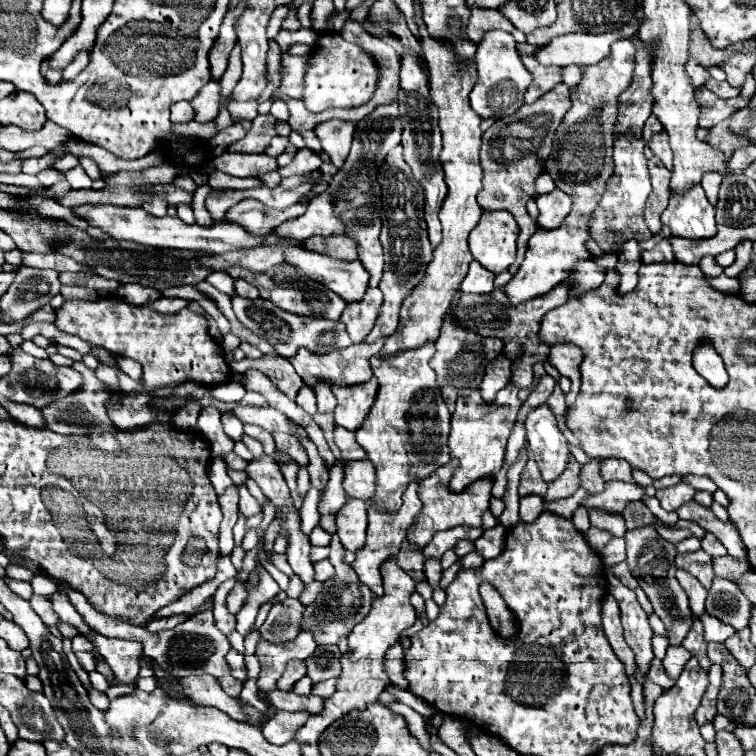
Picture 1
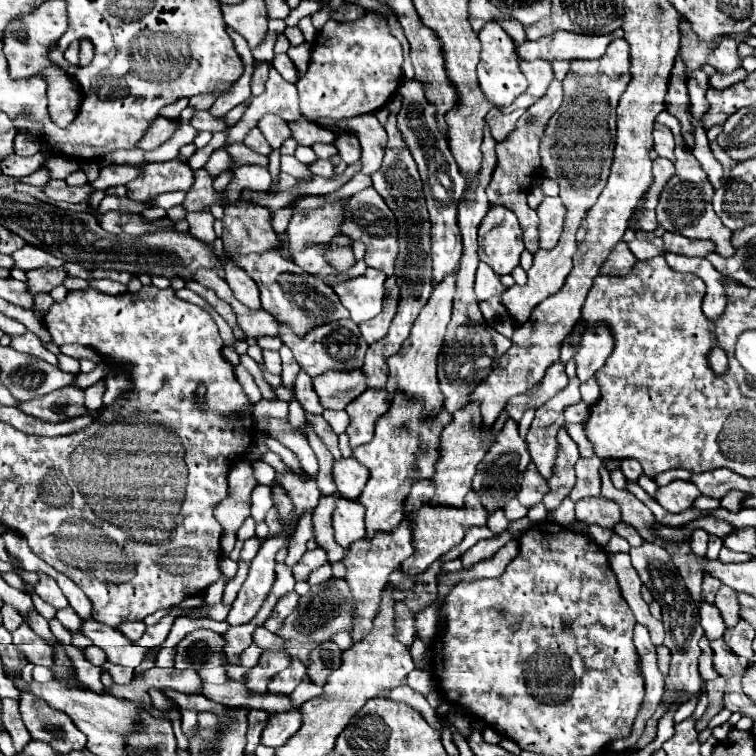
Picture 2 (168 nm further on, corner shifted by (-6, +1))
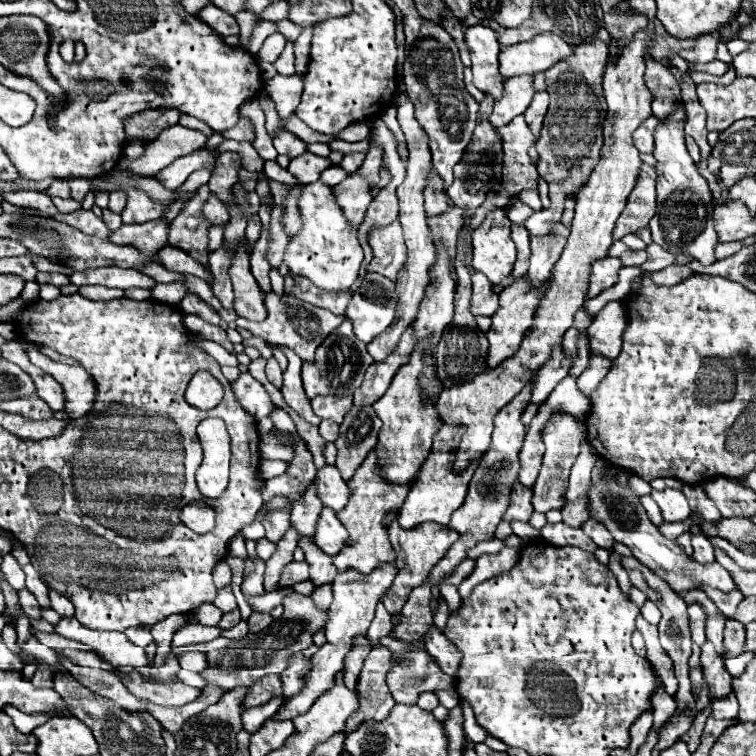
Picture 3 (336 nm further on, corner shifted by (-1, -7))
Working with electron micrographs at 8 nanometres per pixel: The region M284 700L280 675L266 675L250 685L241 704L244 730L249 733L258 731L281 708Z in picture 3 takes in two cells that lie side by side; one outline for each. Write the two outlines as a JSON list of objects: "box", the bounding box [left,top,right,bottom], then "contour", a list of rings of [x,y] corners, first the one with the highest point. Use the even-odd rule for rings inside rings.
[{"box":[242,675,282,709],"contour":[[[266,675],[249,686],[246,696],[242,697],[242,709],[261,706],[272,697],[282,695],[280,675]]]},{"box":[241,695,285,733],"contour":[[[283,695],[274,696],[270,701],[266,702],[266,704],[243,709],[241,719],[244,730],[249,733],[258,731],[262,724],[264,724],[266,720],[271,719],[272,715],[281,708],[284,700],[285,697],[283,697]]]}]

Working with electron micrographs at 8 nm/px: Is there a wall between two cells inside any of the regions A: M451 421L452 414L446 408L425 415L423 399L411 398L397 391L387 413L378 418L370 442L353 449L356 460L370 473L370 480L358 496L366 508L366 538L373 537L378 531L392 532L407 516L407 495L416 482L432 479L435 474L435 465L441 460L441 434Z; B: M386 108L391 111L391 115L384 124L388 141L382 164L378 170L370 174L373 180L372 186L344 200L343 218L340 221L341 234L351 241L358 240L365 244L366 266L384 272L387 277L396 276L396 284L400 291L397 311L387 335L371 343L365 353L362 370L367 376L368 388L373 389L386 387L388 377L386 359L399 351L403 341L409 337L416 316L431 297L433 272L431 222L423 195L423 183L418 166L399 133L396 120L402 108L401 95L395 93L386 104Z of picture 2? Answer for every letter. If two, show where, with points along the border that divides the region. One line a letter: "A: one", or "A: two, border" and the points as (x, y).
A: one
B: two, border (372, 185), (395, 220), (398, 250), (393, 264), (394, 274)

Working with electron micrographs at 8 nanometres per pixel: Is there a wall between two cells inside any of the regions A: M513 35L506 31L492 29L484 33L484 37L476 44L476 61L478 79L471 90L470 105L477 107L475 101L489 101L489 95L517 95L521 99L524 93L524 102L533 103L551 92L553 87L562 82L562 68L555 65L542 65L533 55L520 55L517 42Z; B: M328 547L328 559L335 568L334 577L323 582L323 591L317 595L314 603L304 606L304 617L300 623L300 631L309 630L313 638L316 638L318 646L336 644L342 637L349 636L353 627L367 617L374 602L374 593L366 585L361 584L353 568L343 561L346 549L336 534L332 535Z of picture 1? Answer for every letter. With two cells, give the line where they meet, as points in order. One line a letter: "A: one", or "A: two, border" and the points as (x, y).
A: two, border (520, 55), (520, 61), (532, 77), (524, 93)
B: one

